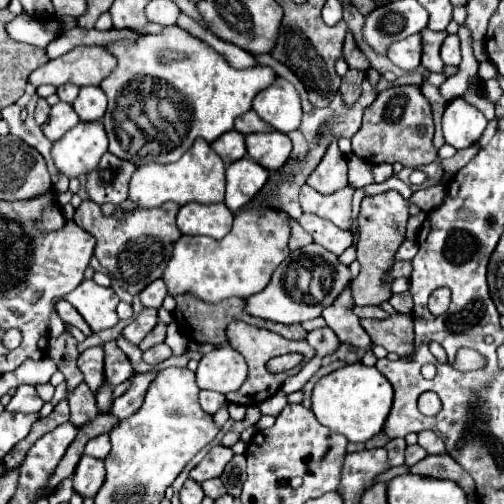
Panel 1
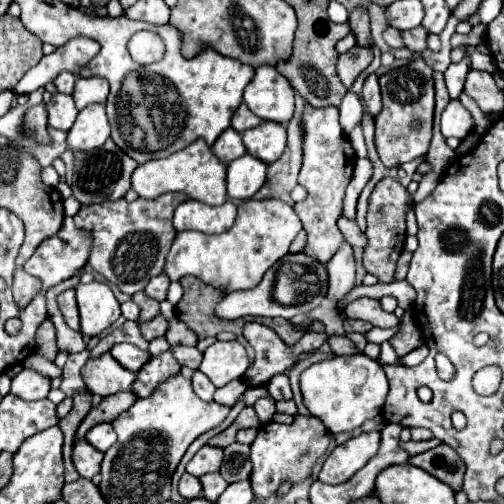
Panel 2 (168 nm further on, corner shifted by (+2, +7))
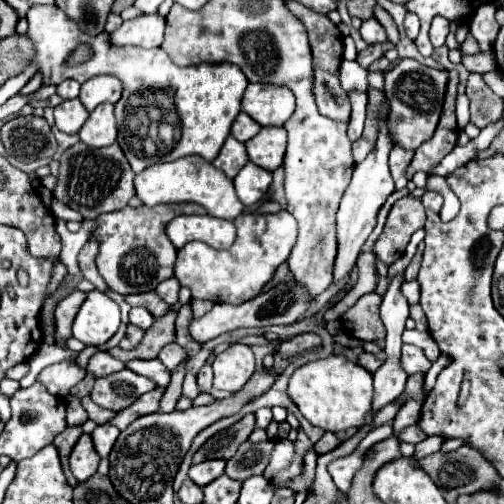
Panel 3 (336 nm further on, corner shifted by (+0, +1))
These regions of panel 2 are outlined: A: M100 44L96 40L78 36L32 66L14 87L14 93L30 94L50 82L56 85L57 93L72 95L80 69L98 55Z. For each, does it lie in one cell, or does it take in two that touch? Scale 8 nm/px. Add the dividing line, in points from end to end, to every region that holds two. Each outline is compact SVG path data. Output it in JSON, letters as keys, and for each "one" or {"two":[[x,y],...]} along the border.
{"A":{"two":[[76,75],[71,71],[63,70],[53,82]]}}

